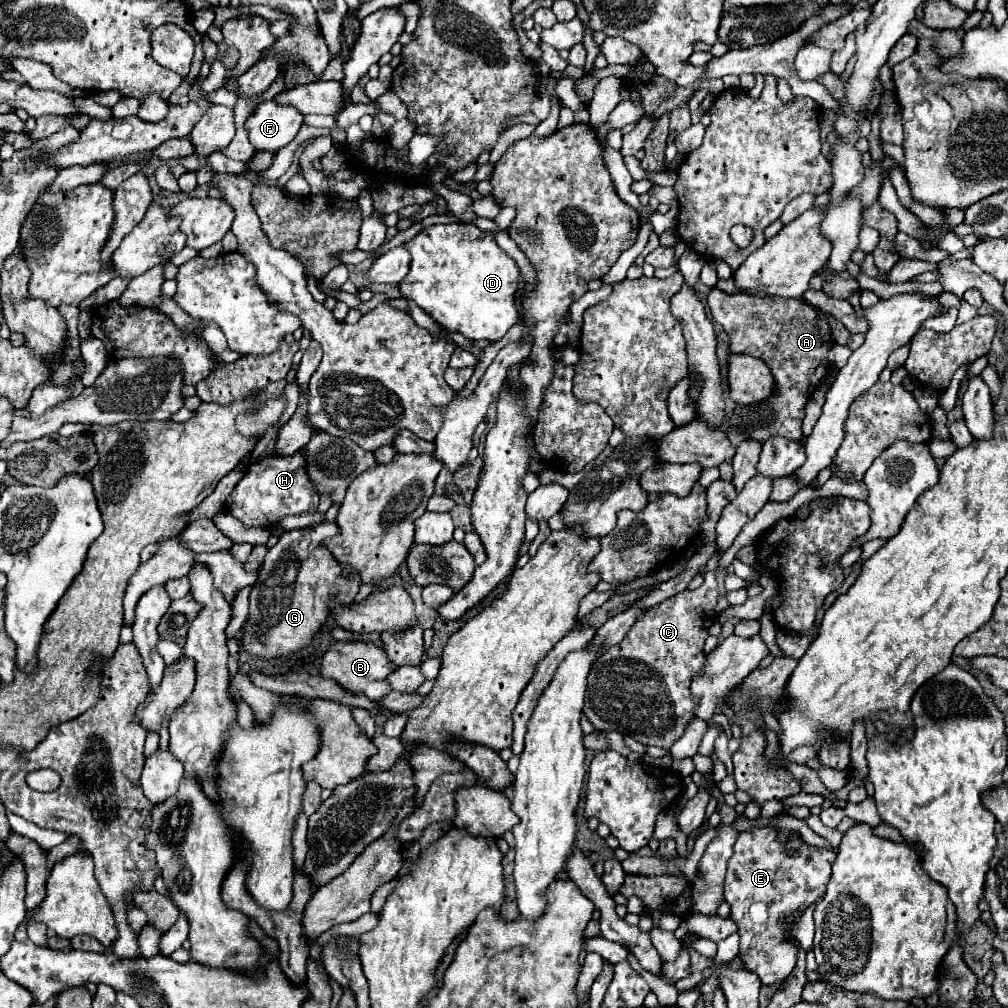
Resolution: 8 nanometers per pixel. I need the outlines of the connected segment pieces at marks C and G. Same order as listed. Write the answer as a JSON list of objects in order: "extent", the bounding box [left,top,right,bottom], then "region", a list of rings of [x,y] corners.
[{"extent":[585,572,718,748],"region":[[[707,572],[701,588],[685,590],[677,598],[649,608],[617,646],[597,658],[589,674],[585,716],[599,732],[629,734],[641,744],[663,748],[671,748],[683,736],[699,704],[689,688],[691,680],[703,674],[703,644],[715,618],[718,597],[715,572]]]},{"extent":[241,522,361,658],"region":[[[321,522],[285,532],[279,536],[279,542],[269,548],[259,570],[259,580],[249,596],[249,622],[241,638],[245,652],[261,658],[289,656],[305,648],[327,620],[329,600],[335,598],[333,592],[339,592],[337,596],[341,602],[353,602],[361,578],[355,574],[343,576],[343,566],[323,546],[323,538],[335,534],[339,534],[337,522]]]}]

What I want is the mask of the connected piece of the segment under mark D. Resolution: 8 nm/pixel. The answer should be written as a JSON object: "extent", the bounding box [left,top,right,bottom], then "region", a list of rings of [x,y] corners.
{"extent":[399,224,521,340],"region":[[[435,224],[421,230],[411,242],[411,270],[399,284],[399,292],[407,300],[415,300],[437,324],[451,332],[461,332],[469,340],[501,340],[511,326],[521,322],[521,314],[515,306],[515,294],[519,290],[519,268],[511,256],[495,242],[491,232],[483,232],[473,224]]]}

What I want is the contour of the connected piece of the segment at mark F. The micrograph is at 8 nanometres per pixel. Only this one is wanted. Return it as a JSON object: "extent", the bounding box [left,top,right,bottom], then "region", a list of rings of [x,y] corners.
{"extent":[245,100,303,152],"region":[[[267,100],[245,122],[249,140],[257,150],[277,152],[287,146],[303,126],[303,114],[295,106],[281,106]]]}

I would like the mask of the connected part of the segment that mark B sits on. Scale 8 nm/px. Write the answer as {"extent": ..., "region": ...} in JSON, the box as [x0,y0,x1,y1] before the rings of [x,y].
{"extent":[321,642,395,700],"region":[[[335,642],[321,662],[321,674],[325,678],[333,678],[341,682],[341,686],[347,686],[347,690],[361,690],[363,694],[369,694],[373,700],[381,700],[385,694],[391,692],[391,686],[387,684],[387,676],[395,670],[395,664],[389,660],[385,648],[375,646],[373,642]]]}

